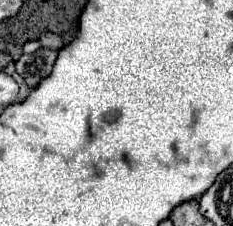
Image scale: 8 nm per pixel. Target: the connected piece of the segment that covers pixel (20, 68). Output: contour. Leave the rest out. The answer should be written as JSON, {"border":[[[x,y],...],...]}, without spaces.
{"border":[[[40,47],[32,55],[22,55],[16,61],[16,71],[26,81],[28,87],[36,87],[44,77],[48,77],[52,73],[52,65],[56,61],[56,55],[58,55],[58,49]]]}

